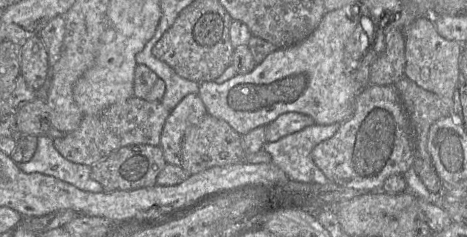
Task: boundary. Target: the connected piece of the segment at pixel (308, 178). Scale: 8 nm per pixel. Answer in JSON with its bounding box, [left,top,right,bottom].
[262,124,340,185]

